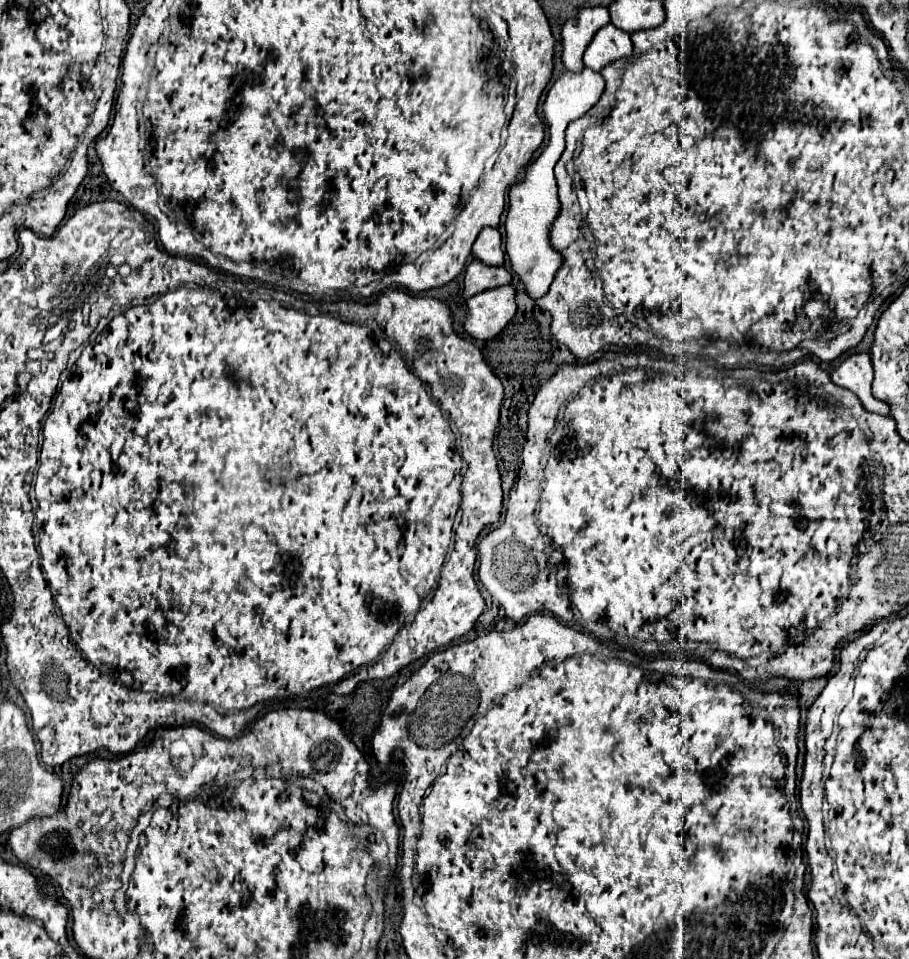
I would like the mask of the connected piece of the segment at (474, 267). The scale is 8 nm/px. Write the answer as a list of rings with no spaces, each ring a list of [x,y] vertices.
[[[472,260],[466,268],[466,274],[464,274],[464,292],[462,292],[462,296],[470,298],[478,292],[498,288],[498,286],[504,286],[504,284],[510,284],[510,282],[512,282],[512,276],[504,266],[490,268],[490,266],[484,266],[478,260]]]

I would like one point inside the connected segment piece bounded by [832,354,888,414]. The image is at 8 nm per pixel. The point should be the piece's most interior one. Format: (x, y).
(855, 374)

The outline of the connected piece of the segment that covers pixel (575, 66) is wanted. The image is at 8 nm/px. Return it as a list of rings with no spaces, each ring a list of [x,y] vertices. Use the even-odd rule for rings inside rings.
[[[584,8],[578,16],[570,18],[562,26],[562,64],[566,70],[578,72],[584,68],[582,54],[592,42],[594,34],[610,22],[608,8]]]

